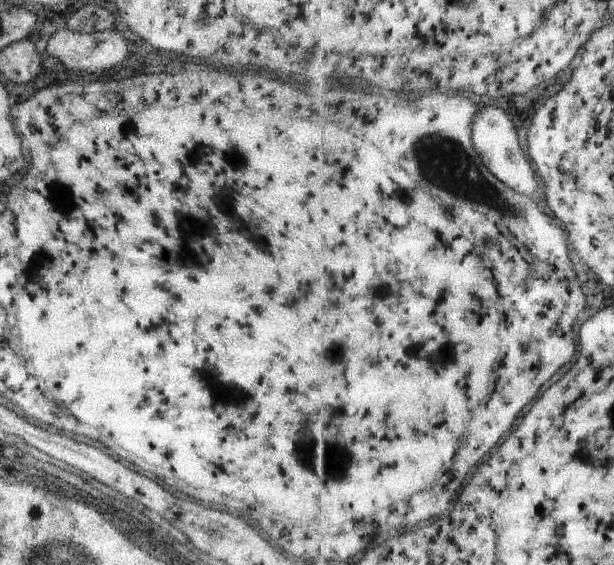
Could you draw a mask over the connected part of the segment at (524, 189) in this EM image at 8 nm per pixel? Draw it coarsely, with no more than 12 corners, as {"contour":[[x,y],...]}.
{"contour":[[482,108],[472,140],[486,166],[522,194],[544,194],[502,108]]}

